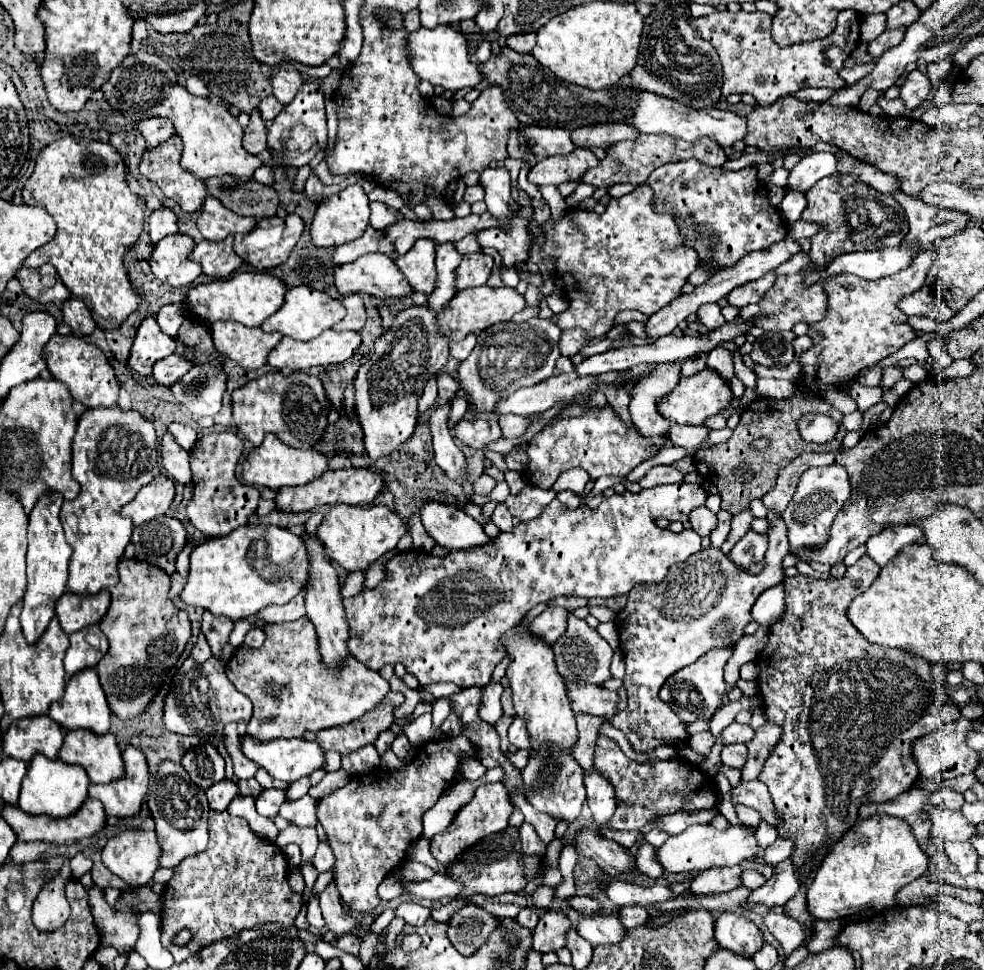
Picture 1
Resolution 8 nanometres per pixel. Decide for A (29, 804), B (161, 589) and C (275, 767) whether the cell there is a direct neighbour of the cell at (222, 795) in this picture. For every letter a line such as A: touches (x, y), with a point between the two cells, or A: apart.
A: apart
B: apart
C: apart

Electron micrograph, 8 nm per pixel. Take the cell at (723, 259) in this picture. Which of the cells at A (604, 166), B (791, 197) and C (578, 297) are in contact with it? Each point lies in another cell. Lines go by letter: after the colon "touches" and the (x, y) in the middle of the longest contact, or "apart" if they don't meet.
A: touches (681, 160)
B: touches (782, 216)
C: touches (676, 223)

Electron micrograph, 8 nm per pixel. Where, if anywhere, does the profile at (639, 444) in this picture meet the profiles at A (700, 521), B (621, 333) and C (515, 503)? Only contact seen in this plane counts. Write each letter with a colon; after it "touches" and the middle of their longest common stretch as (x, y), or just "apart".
A: apart
B: apart
C: touches (545, 489)

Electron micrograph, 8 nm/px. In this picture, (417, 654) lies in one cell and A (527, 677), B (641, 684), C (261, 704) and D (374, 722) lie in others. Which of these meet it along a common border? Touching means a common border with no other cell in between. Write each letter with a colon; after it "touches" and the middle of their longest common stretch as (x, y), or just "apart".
A: touches (504, 633)
B: touches (666, 574)
C: touches (363, 664)
D: apart

